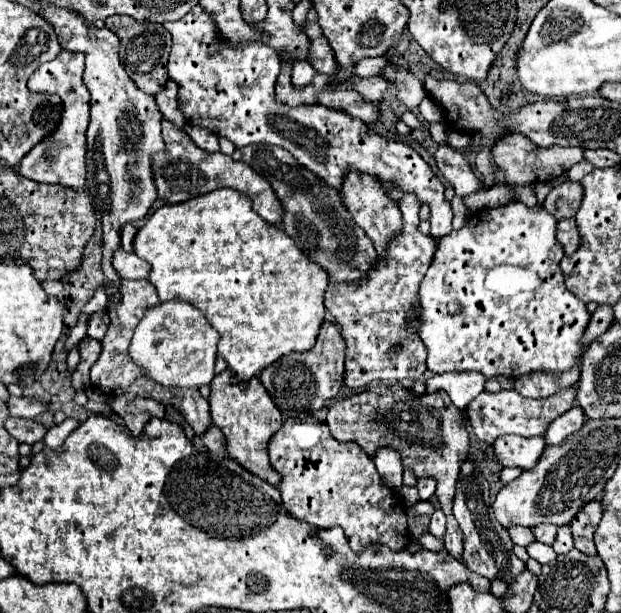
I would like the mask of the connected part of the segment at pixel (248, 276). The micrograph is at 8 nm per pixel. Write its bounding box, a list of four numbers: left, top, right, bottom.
[134,188,328,382]

